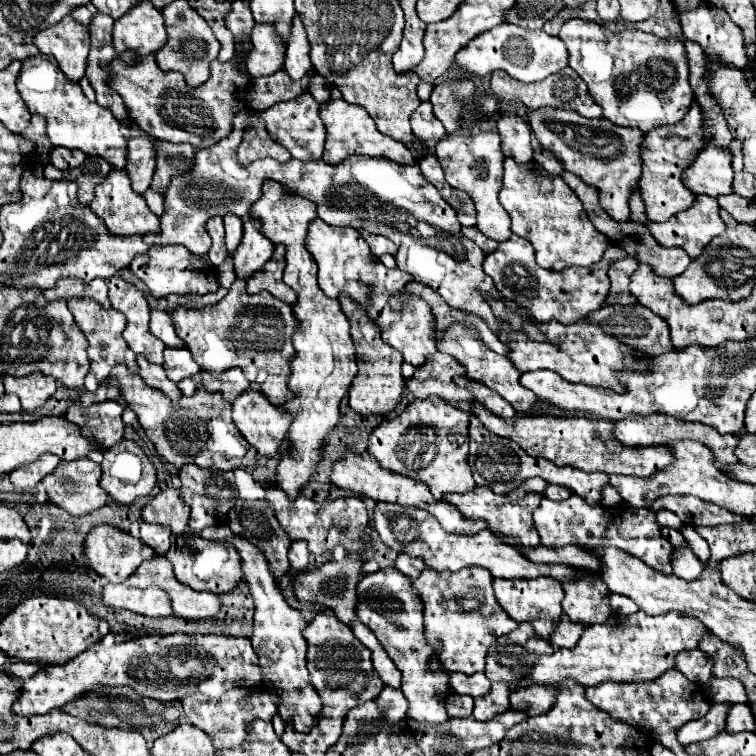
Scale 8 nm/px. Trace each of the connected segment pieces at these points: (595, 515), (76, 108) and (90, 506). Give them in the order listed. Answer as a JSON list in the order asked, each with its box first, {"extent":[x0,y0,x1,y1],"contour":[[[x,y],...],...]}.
[{"extent":[535,495,671,575],"contour":[[[571,495],[565,501],[549,501],[541,499],[539,509],[535,511],[535,527],[543,545],[561,547],[561,545],[581,545],[581,547],[597,547],[597,545],[613,545],[629,555],[641,559],[649,567],[671,575],[671,543],[659,535],[661,527],[655,523],[655,513],[651,509],[635,509],[627,503],[619,503],[615,507],[593,507],[583,503],[579,495]]]},{"extent":[17,53,127,169],"contour":[[[37,53],[27,59],[21,67],[17,89],[27,103],[31,113],[43,115],[47,119],[47,137],[53,145],[61,145],[71,150],[83,151],[91,157],[101,157],[111,161],[115,169],[125,169],[127,165],[127,133],[123,135],[123,125],[113,117],[113,113],[97,103],[91,103],[79,83],[69,81],[63,71],[59,71],[51,55]]]},{"extent":[43,457,107,517],"contour":[[[83,457],[75,461],[61,461],[57,469],[51,475],[47,475],[47,479],[43,479],[43,485],[49,493],[51,503],[55,503],[57,507],[65,509],[75,517],[81,517],[107,503],[107,493],[99,487],[99,479],[101,479],[101,467],[89,457]]]}]

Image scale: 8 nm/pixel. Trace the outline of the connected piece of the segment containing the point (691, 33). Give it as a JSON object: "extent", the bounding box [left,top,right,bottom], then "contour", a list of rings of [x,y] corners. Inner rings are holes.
{"extent":[681,3,751,67],"contour":[[[699,3],[699,7],[681,13],[683,35],[695,43],[699,43],[711,63],[727,63],[727,67],[749,67],[751,61],[745,55],[745,43],[741,29],[729,19],[727,11],[715,7],[713,3]]]}

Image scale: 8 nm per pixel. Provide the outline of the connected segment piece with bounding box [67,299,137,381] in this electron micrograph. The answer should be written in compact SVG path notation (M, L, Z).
M69 299L67 301L69 309L74 317L75 323L81 327L81 331L85 333L88 341L87 353L90 360L90 369L95 373L95 377L99 381L107 379L111 369L117 363L125 363L133 373L137 373L137 363L135 363L135 353L127 347L125 339L123 339L123 313L115 311L115 309L103 309L99 307L99 303L91 301L91 299Z

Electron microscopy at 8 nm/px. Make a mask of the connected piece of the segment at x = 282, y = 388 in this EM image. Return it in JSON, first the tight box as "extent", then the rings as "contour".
{"extent":[261,377,291,405],"contour":[[[267,377],[267,381],[261,385],[261,391],[275,405],[281,405],[291,399],[291,391],[287,391],[287,379],[281,377]]]}

